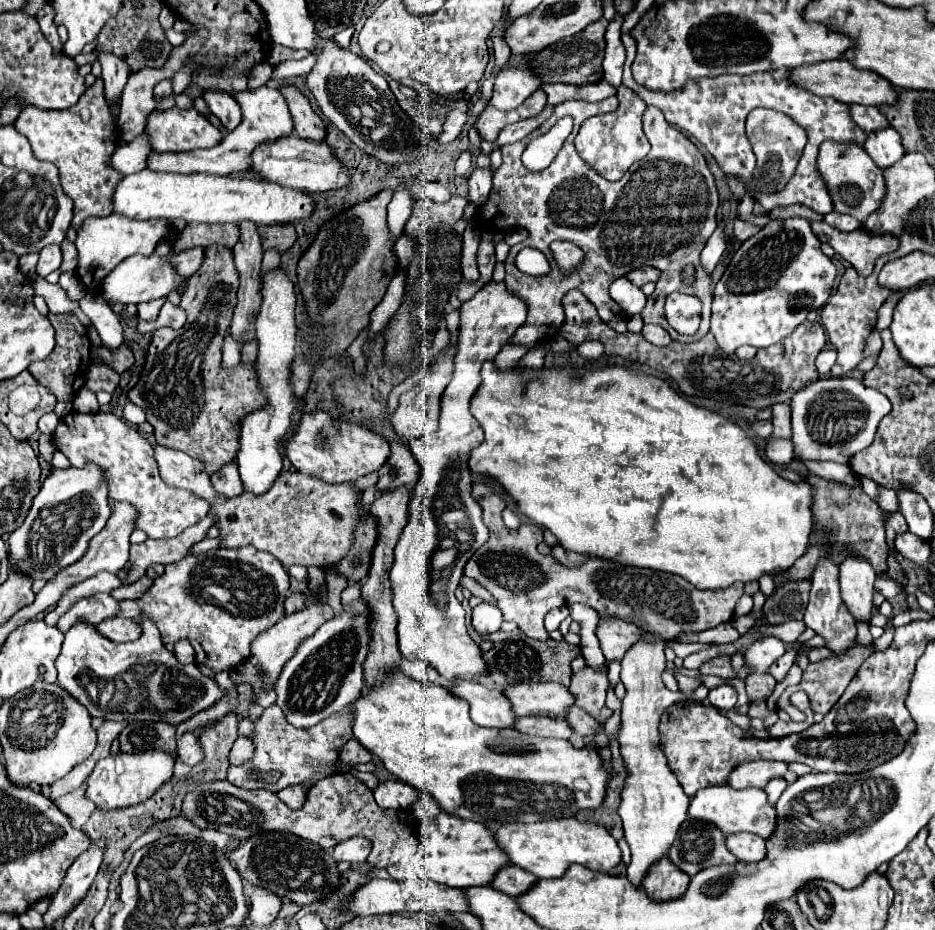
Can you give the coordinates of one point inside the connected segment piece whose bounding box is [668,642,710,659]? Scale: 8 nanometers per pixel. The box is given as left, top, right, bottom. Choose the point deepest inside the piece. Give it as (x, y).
(682, 650)

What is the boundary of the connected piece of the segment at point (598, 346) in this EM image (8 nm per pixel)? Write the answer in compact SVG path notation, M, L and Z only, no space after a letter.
M585 341L578 346L577 351L586 360L596 360L603 354L604 345L600 341Z

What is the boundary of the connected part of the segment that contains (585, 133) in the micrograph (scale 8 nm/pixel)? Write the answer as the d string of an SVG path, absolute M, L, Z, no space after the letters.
M625 86L617 88L617 98L619 98L619 108L615 112L585 120L575 138L575 148L581 154L581 158L589 162L593 168L597 168L599 174L607 180L619 180L629 170L629 166L645 158L651 148L641 126L643 112L647 108L645 102L641 102L641 98L637 98L637 94L633 94Z

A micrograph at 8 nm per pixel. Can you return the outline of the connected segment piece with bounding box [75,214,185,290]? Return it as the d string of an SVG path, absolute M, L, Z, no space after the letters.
M111 214L107 218L87 218L87 222L81 224L79 236L75 240L75 246L79 252L77 274L83 278L83 282L89 290L97 290L101 284L101 278L105 278L105 274L109 270L113 270L113 266L117 266L121 260L125 260L133 254L151 256L155 246L169 234L169 226L183 230L185 222L181 222L181 220L169 222L163 218L149 220L149 222L137 222L137 220L125 218L121 214Z

